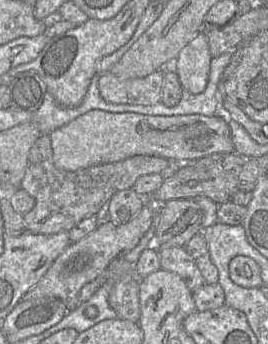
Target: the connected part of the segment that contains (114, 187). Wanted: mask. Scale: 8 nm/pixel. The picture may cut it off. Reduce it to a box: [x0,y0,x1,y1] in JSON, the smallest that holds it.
[20,134,169,234]

